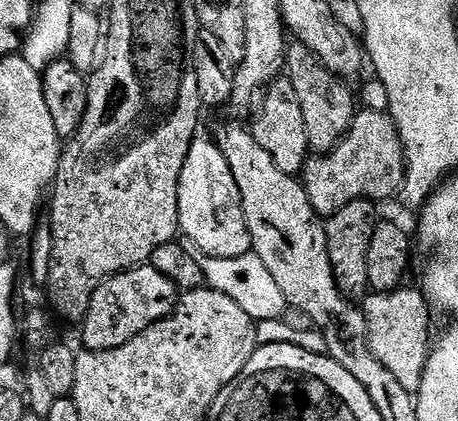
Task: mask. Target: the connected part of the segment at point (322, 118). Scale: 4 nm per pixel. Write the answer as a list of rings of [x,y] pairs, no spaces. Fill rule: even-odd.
[[[293,43],[285,50],[285,69],[295,95],[303,106],[303,120],[307,126],[307,139],[314,154],[329,153],[353,127],[353,118],[359,112],[355,93],[348,89],[346,82],[336,77],[305,45]]]

